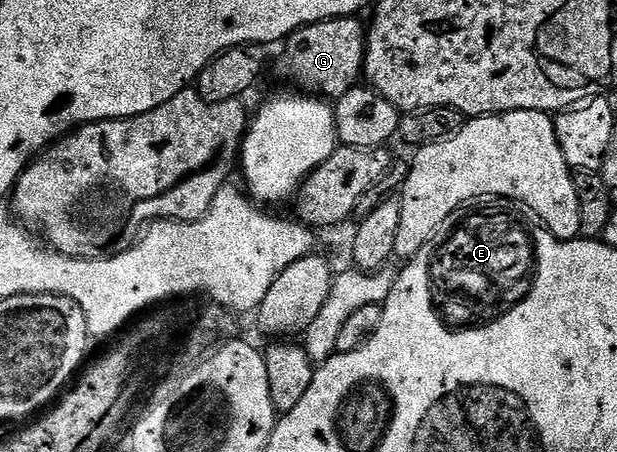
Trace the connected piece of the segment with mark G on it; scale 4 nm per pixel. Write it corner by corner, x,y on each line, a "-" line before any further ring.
347,16
345,18
329,18
323,22
313,22
310,26
301,26
296,33
291,34
285,43
286,51
282,54
278,66
282,74
290,82
295,82
302,92
320,92
326,100
343,98
353,86
359,85
364,71
362,65
366,59
367,27
361,22
361,17

